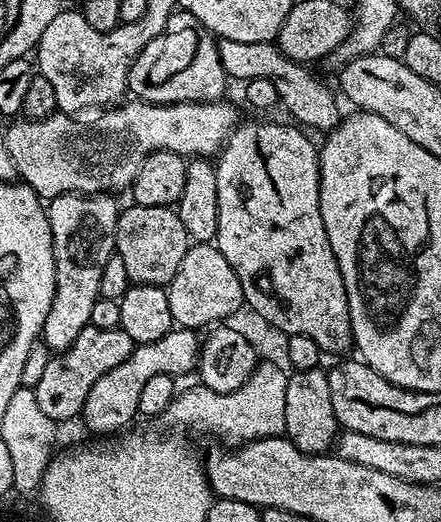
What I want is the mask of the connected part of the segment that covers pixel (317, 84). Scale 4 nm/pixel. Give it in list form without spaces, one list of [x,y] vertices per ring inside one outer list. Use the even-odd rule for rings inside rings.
[[[219,40],[219,54],[221,66],[225,74],[232,81],[246,82],[255,76],[269,78],[273,86],[277,86],[277,94],[282,107],[287,107],[287,112],[296,125],[304,129],[323,128],[330,130],[339,123],[341,111],[335,105],[336,93],[326,88],[310,71],[308,65],[297,60],[290,60],[280,49],[278,43],[266,40],[265,42],[233,42],[232,40]]]

